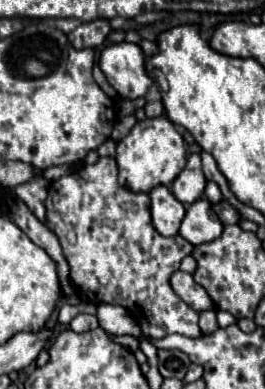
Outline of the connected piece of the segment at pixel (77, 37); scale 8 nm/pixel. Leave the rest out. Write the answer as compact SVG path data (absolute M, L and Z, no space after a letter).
M97 18L97 20L93 20L93 22L85 22L85 24L77 26L77 28L71 30L67 36L69 36L69 42L71 42L77 50L81 50L81 48L97 48L97 46L101 46L109 32L111 32L109 20Z

